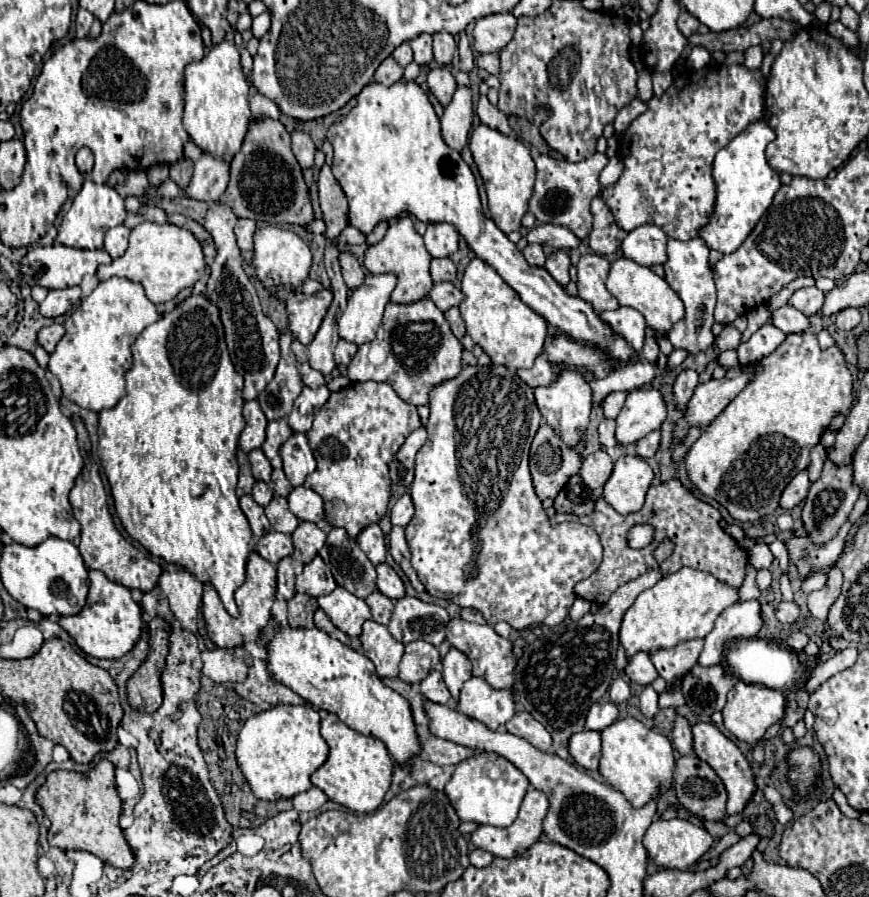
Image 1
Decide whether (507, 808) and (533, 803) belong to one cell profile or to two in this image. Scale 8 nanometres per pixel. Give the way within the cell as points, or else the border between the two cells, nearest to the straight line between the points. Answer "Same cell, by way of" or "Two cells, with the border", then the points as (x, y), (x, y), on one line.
Two cells, with the border (479, 825), (510, 827), (517, 818), (521, 803), (525, 798), (528, 788), (531, 787)

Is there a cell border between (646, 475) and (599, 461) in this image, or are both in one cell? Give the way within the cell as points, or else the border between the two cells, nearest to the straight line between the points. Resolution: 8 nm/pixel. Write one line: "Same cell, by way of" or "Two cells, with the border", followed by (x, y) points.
Two cells, with the border (601, 492), (602, 488), (604, 487), (604, 484), (607, 483), (607, 481), (611, 478), (614, 462)

